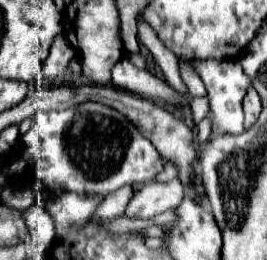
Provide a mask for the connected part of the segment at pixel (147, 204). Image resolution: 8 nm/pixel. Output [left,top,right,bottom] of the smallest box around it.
[125,178,185,220]

